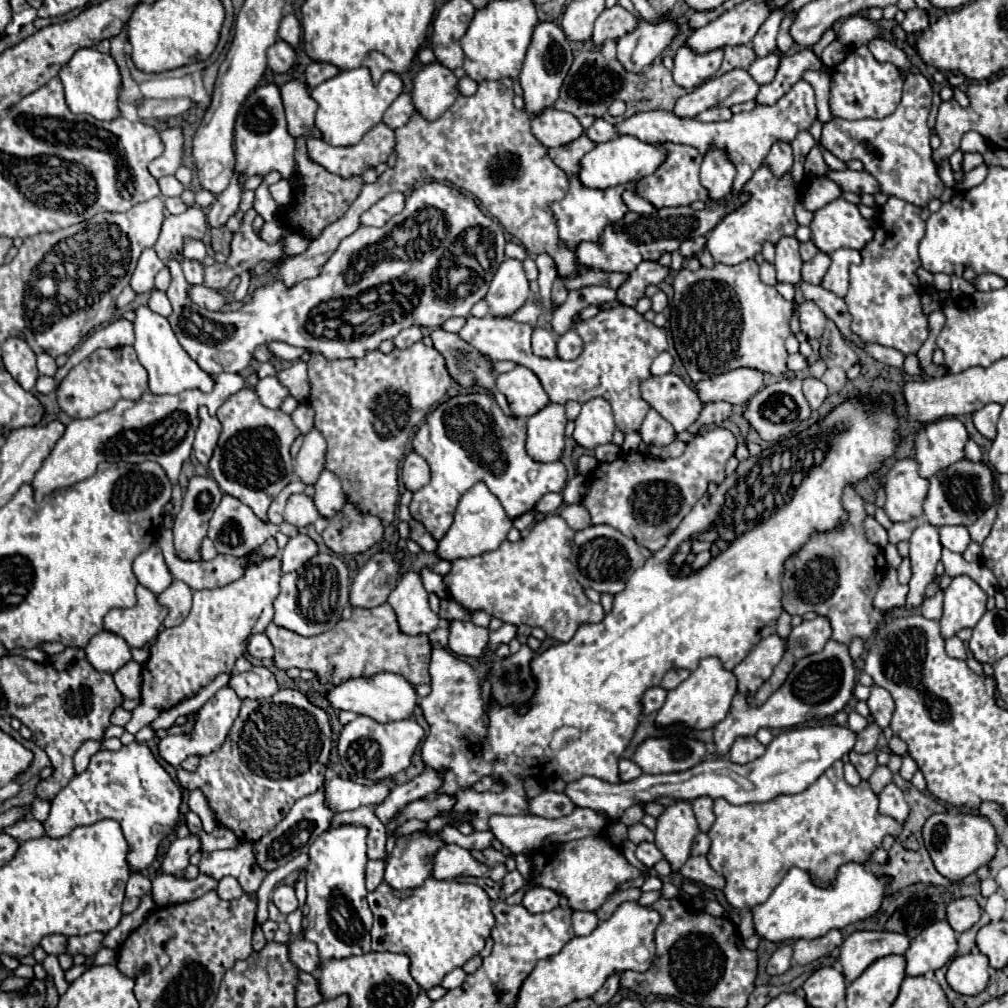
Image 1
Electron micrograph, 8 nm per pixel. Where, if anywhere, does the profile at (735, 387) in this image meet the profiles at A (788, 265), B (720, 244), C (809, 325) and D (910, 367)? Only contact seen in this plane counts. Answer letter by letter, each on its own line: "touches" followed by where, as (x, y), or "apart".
A: apart
B: apart
C: apart
D: apart

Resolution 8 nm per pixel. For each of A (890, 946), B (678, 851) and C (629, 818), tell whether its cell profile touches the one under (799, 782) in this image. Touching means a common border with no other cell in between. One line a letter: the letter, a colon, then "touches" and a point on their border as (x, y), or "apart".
A: apart
B: touches (684, 799)
C: touches (626, 809)

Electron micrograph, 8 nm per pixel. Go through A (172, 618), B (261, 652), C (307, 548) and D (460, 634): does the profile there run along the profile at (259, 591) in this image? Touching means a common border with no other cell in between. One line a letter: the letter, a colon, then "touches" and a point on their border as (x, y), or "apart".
A: touches (186, 616)
B: touches (248, 640)
C: touches (280, 562)
D: apart

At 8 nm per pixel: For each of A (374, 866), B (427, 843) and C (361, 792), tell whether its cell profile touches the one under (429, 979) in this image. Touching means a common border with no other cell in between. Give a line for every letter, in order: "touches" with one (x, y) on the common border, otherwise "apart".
A: touches (377, 887)
B: touches (406, 888)
C: apart

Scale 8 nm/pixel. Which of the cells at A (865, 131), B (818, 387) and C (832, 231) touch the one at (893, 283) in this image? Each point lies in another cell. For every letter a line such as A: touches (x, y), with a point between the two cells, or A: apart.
A: touches (905, 201)
B: apart
C: touches (872, 238)

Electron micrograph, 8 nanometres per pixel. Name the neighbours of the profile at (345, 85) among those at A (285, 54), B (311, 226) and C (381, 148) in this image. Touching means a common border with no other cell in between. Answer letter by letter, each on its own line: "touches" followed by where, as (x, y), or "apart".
A: apart
B: touches (319, 130)
C: touches (353, 143)

